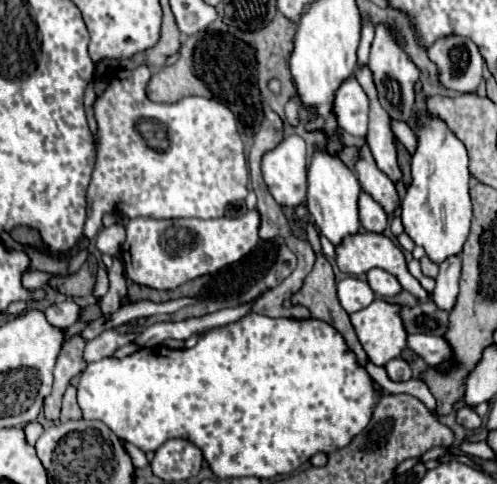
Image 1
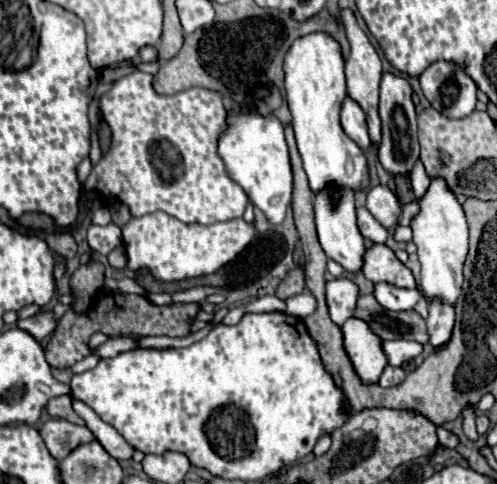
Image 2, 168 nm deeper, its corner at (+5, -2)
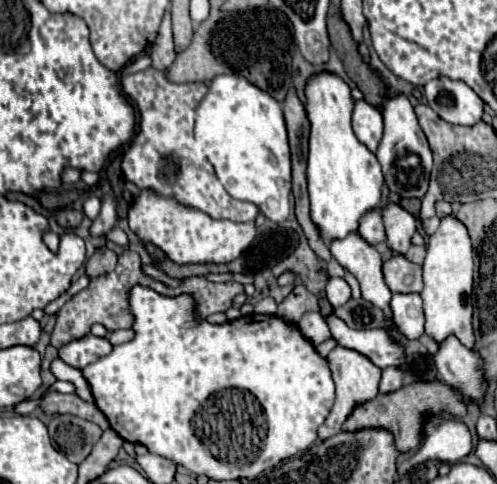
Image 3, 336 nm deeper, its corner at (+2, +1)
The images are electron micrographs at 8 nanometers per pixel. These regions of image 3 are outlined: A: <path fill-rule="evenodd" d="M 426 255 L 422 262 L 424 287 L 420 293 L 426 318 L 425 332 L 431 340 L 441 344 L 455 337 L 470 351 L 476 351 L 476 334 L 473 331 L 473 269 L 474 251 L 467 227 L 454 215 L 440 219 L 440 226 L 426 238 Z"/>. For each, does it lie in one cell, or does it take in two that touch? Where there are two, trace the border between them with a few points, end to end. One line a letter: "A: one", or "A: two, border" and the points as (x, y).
A: one

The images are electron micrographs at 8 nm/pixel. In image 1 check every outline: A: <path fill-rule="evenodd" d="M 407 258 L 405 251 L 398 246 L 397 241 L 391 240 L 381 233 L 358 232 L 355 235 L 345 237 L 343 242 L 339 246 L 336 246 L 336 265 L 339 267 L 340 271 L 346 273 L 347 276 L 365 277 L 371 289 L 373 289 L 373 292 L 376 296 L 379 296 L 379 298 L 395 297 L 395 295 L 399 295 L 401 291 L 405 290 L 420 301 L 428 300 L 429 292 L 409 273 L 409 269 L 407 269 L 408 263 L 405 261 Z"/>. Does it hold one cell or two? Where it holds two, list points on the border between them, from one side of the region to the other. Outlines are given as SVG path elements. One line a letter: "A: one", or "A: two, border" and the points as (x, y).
A: two, border (365, 276), (371, 268), (383, 268), (396, 278), (403, 289)

